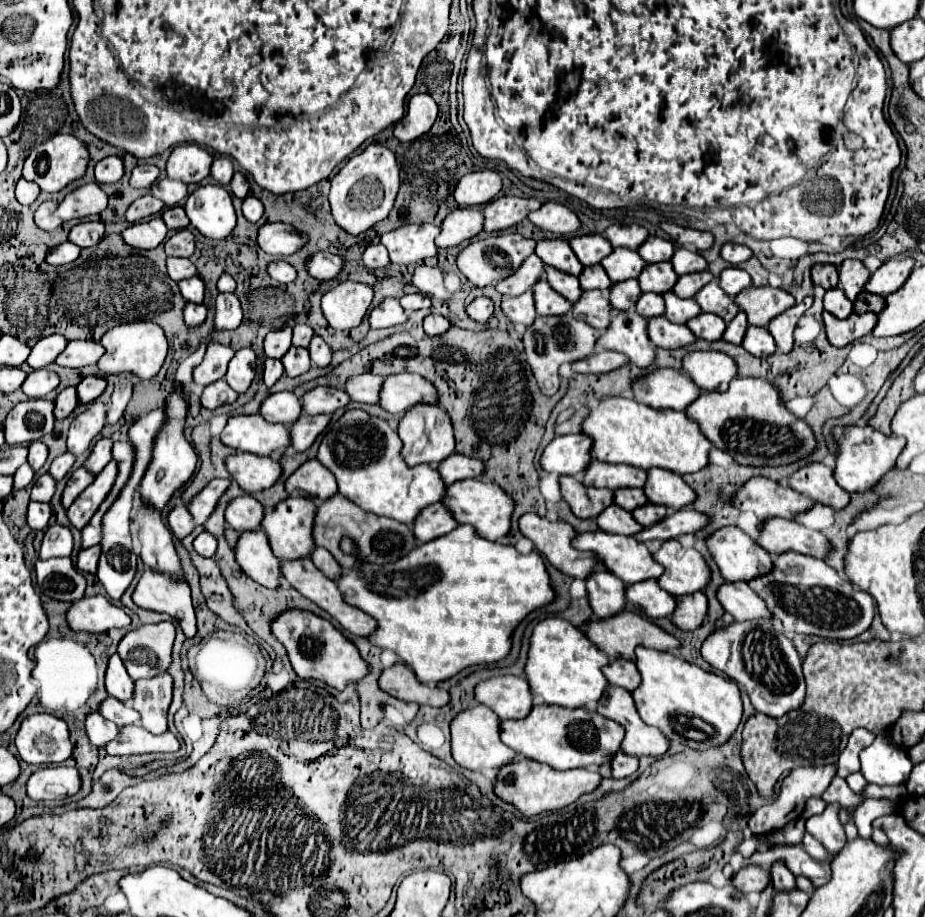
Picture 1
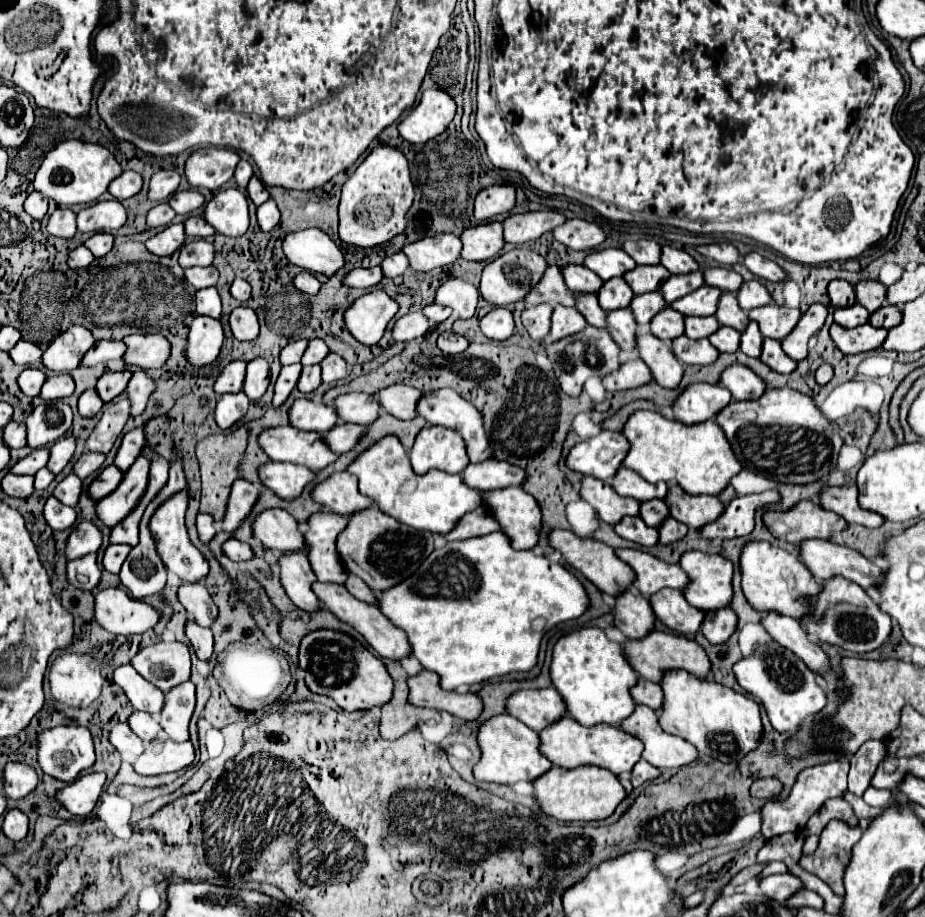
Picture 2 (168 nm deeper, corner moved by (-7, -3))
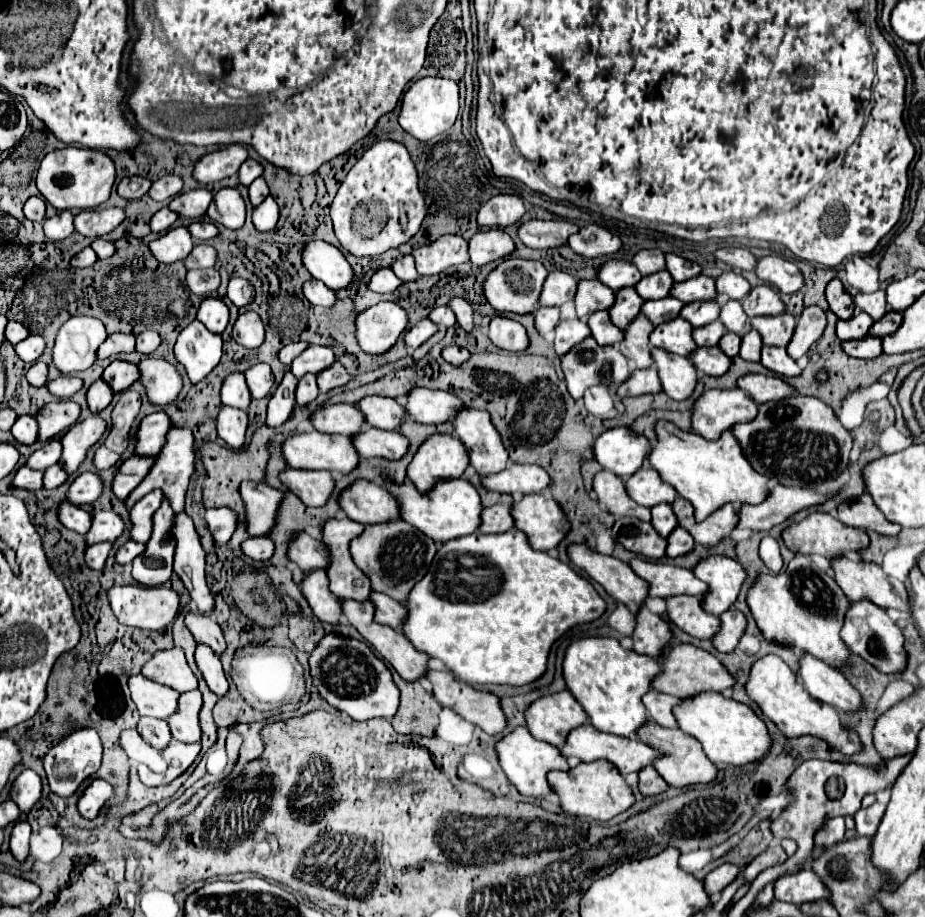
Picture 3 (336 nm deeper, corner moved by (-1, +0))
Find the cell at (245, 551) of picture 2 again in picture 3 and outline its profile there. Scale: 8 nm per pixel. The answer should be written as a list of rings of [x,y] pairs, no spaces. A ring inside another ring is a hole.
[[[248,538],[242,550],[252,560],[270,560],[274,554],[274,540],[270,538]]]

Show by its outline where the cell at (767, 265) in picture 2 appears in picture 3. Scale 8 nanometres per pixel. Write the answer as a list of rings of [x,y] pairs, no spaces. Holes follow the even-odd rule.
[[[766,256],[758,260],[756,276],[766,284],[776,286],[782,294],[794,294],[804,288],[804,276],[794,262],[780,256]]]

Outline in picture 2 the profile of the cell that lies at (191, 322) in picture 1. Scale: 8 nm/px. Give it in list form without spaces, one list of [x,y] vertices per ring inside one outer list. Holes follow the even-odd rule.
[[[196,315],[188,335],[188,347],[186,347],[188,361],[194,367],[210,365],[220,353],[222,339],[224,339],[224,333],[218,319]]]

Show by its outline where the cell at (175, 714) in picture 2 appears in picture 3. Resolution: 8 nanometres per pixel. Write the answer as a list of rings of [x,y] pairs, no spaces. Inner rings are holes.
[[[192,690],[180,696],[178,714],[168,720],[172,736],[180,742],[200,742],[202,728],[200,728],[200,708],[202,708],[202,694],[200,690]]]

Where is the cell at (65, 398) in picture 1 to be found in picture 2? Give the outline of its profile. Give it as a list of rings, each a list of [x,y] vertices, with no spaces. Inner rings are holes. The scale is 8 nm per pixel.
[[[86,389],[78,399],[78,413],[82,417],[94,417],[102,409],[102,405],[104,403],[100,401],[96,389]]]

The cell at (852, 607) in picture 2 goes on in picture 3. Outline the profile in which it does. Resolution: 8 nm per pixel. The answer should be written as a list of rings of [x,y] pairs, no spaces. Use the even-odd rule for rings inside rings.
[[[872,602],[852,604],[850,614],[846,616],[846,628],[842,628],[842,640],[850,646],[850,650],[856,656],[860,656],[884,674],[902,674],[906,670],[908,654],[904,650],[904,634],[896,626],[896,622],[890,620],[888,614]]]

